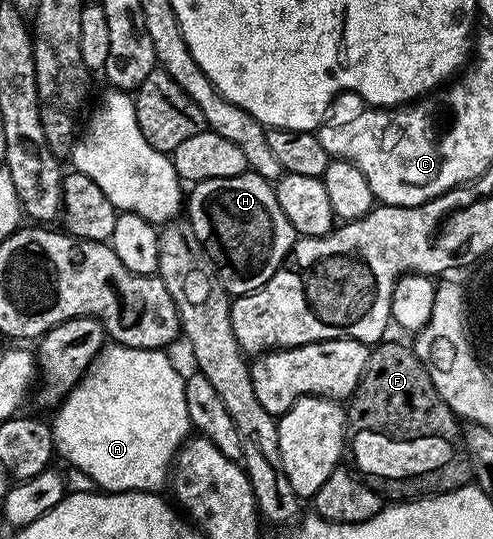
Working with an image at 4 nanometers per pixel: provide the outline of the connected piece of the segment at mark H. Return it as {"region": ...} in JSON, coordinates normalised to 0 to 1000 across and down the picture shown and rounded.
{"region":[[[507,314],[481,328],[418,332],[394,341],[375,369],[375,399],[391,432],[400,432],[400,447],[408,447],[420,473],[436,486],[444,519],[460,545],[471,551],[529,536],[529,529],[538,529],[538,521],[546,521],[546,514],[554,514],[554,506],[562,506],[584,486],[590,456],[602,442],[598,419],[586,403],[578,403],[578,388],[570,388],[562,373],[556,345]]]}

